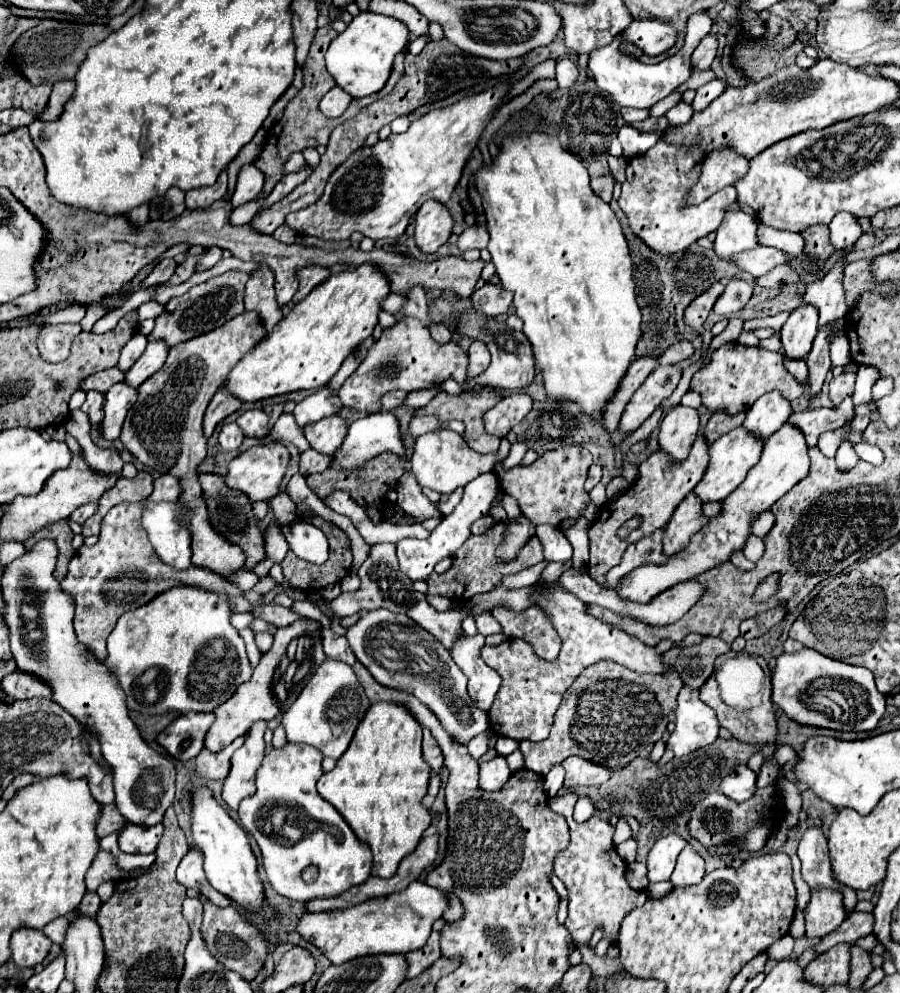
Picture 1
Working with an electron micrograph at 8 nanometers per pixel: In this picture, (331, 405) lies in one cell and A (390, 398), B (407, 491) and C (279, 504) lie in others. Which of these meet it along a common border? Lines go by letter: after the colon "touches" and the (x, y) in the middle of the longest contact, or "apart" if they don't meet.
A: apart
B: apart
C: apart

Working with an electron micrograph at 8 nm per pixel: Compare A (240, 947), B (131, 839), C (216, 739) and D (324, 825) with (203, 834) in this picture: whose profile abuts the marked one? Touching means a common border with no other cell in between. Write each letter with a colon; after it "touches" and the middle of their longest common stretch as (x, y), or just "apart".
A: touches (236, 906)
B: apart
C: apart
D: touches (244, 830)

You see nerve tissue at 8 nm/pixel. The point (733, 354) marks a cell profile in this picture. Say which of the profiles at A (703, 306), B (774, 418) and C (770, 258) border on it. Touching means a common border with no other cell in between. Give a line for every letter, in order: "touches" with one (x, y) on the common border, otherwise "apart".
A: apart
B: touches (767, 393)
C: apart

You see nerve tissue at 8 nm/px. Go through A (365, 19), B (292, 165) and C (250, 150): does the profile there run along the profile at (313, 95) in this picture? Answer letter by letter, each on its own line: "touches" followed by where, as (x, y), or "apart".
A: touches (387, 79)
B: touches (288, 158)
C: touches (262, 148)

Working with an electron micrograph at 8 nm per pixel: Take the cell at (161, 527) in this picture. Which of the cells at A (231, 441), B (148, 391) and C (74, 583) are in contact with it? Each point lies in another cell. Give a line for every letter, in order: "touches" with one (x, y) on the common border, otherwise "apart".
A: apart
B: touches (190, 541)
C: touches (153, 547)

